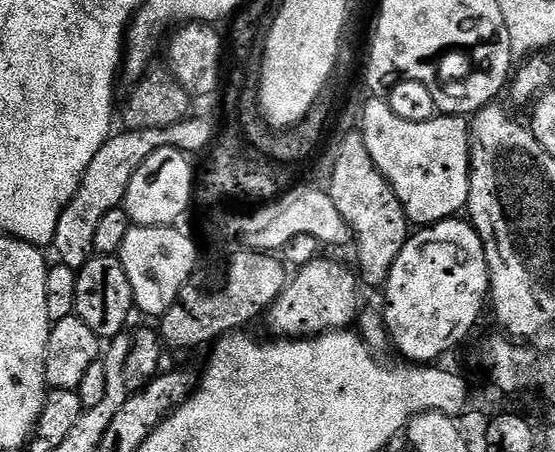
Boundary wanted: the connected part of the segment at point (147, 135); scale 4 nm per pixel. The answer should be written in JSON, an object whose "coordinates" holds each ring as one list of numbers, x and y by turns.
{"coordinates":[[191,115,186,120,163,129,126,129,121,132,111,135,104,143,104,147,100,147,100,151,96,151,92,163,88,163,88,171,84,171,84,179,80,179,80,187,76,191,76,195,70,200,70,205,64,207,64,211,60,215,60,223,56,225,53,252,58,252,57,260,61,264,72,267,75,271,80,270,90,261,91,257,95,256,96,226,104,219,104,215,108,215,108,211,119,208,125,202,128,183,132,183,132,175,136,175,136,171,140,171,140,163,144,163,144,159,148,159,148,155,152,155,152,151,161,149,179,149,181,153,187,155,195,155,194,153,200,152,201,149,208,148,207,150,209,150,211,148,210,140,214,137,214,125,206,117]]}

